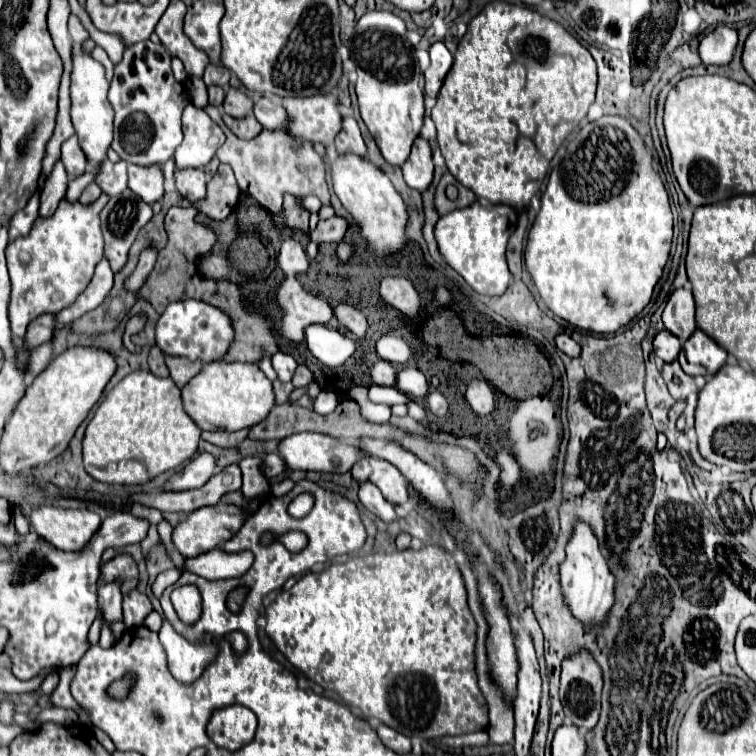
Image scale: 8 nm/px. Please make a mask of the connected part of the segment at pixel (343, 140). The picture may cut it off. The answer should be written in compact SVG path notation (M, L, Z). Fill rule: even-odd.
M351 116L343 118L343 128L335 138L335 150L337 150L337 154L355 154L361 158L367 156L367 146L361 138L355 118L351 118Z

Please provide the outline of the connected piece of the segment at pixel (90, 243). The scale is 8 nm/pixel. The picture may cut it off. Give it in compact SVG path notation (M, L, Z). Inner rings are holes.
M101 194L89 206L61 200L55 214L37 218L27 236L19 236L7 246L7 266L11 274L9 324L11 334L25 336L27 324L41 314L53 314L75 302L89 284L97 262L103 258L103 236L99 228L99 212L109 196Z

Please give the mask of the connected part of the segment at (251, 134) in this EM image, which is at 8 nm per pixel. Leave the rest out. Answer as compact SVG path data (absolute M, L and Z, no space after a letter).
M223 114L223 122L225 122L227 128L229 128L233 134L237 134L241 140L251 140L251 138L255 138L255 136L263 130L261 124L257 122L257 118L255 118L253 114L249 114L249 116L245 116L245 118L231 118L231 116Z

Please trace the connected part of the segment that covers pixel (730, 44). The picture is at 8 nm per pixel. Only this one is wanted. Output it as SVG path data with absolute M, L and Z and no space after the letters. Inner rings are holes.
M717 26L713 32L709 32L701 44L699 44L699 56L705 64L729 64L735 48L737 48L737 30L729 26Z

